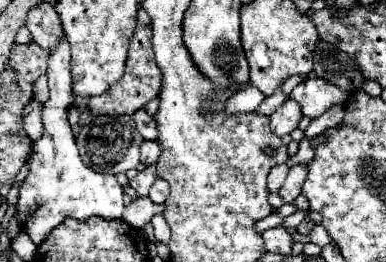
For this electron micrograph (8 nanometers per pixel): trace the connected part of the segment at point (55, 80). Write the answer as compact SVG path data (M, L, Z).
M61 35L55 49L49 51L47 77L49 77L49 101L43 105L43 137L33 143L33 155L29 159L29 175L19 189L19 221L23 231L39 245L65 217L89 219L93 215L103 219L121 219L123 205L123 187L115 175L95 173L87 169L79 157L71 125L67 121L67 107L73 105L71 93L71 73L69 73L71 49L65 35Z

